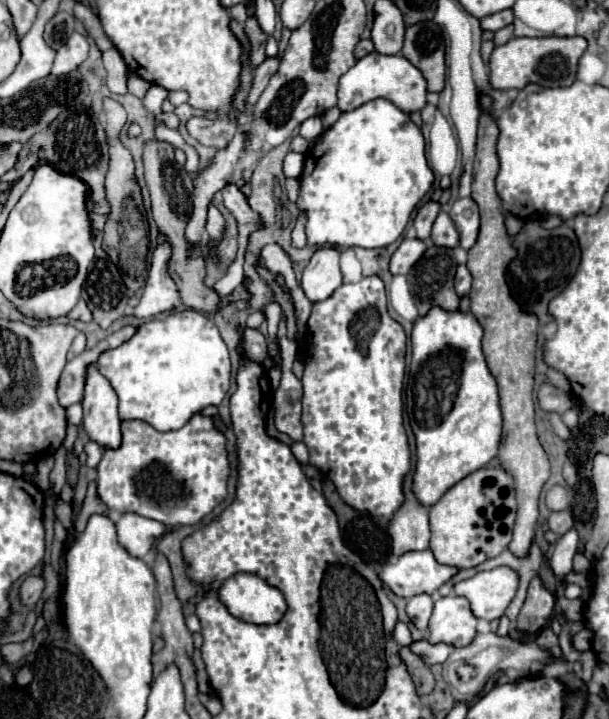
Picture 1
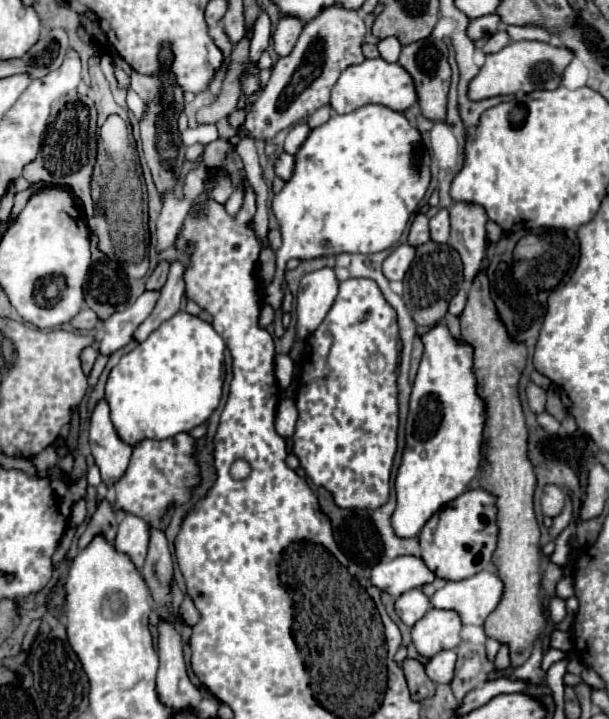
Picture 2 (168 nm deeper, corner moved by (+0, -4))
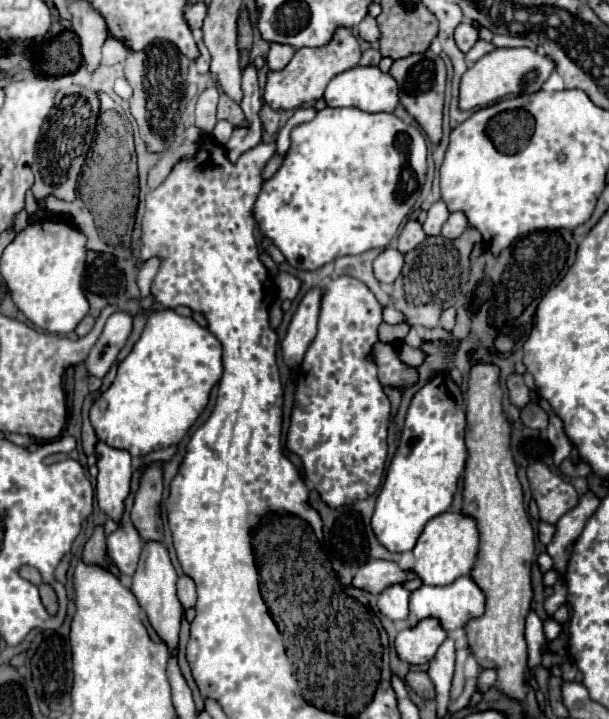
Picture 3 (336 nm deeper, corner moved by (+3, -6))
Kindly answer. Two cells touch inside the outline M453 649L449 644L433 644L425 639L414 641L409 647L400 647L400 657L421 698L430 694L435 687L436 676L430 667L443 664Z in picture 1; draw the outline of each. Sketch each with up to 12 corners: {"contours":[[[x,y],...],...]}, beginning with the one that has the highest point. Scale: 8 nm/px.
{"contours":[[[425,639],[411,643],[426,666],[443,664],[454,649]],[[400,647],[416,692],[430,694],[436,676],[410,647]]]}

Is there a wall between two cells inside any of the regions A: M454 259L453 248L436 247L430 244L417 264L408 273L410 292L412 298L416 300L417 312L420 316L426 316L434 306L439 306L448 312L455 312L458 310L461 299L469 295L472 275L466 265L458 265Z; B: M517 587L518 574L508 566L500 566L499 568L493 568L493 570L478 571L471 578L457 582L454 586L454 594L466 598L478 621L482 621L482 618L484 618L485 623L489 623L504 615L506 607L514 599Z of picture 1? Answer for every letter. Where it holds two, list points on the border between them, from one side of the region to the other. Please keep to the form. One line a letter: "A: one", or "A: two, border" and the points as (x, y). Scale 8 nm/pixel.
A: two, border (458, 265), (453, 278), (453, 288), (455, 293), (461, 298)
B: one

